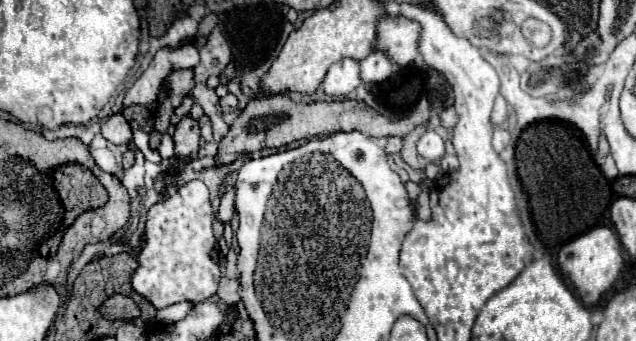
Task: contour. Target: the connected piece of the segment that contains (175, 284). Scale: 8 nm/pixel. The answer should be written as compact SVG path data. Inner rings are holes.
M192 180L184 186L180 186L174 194L168 198L156 202L148 214L146 214L146 230L144 230L144 240L142 240L142 250L136 256L138 268L132 272L132 290L140 294L144 300L154 304L156 308L166 308L170 304L190 300L190 302L204 302L212 298L218 290L218 280L220 280L220 266L212 260L212 250L216 246L216 238L212 234L212 218L214 218L214 208L210 206L210 194L204 182Z

